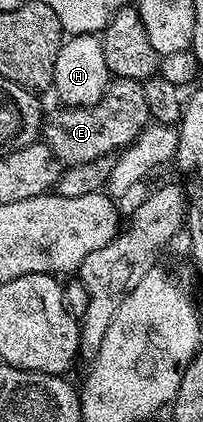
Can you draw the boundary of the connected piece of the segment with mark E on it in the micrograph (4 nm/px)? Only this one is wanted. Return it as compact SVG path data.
M113 79L109 83L102 98L97 104L86 108L60 106L57 112L47 113L46 119L42 124L42 140L47 144L49 150L55 154L57 160L65 165L74 165L80 163L94 162L95 159L103 156L112 156L117 150L124 150L150 123L148 107L146 106L146 94L144 85L138 80Z

